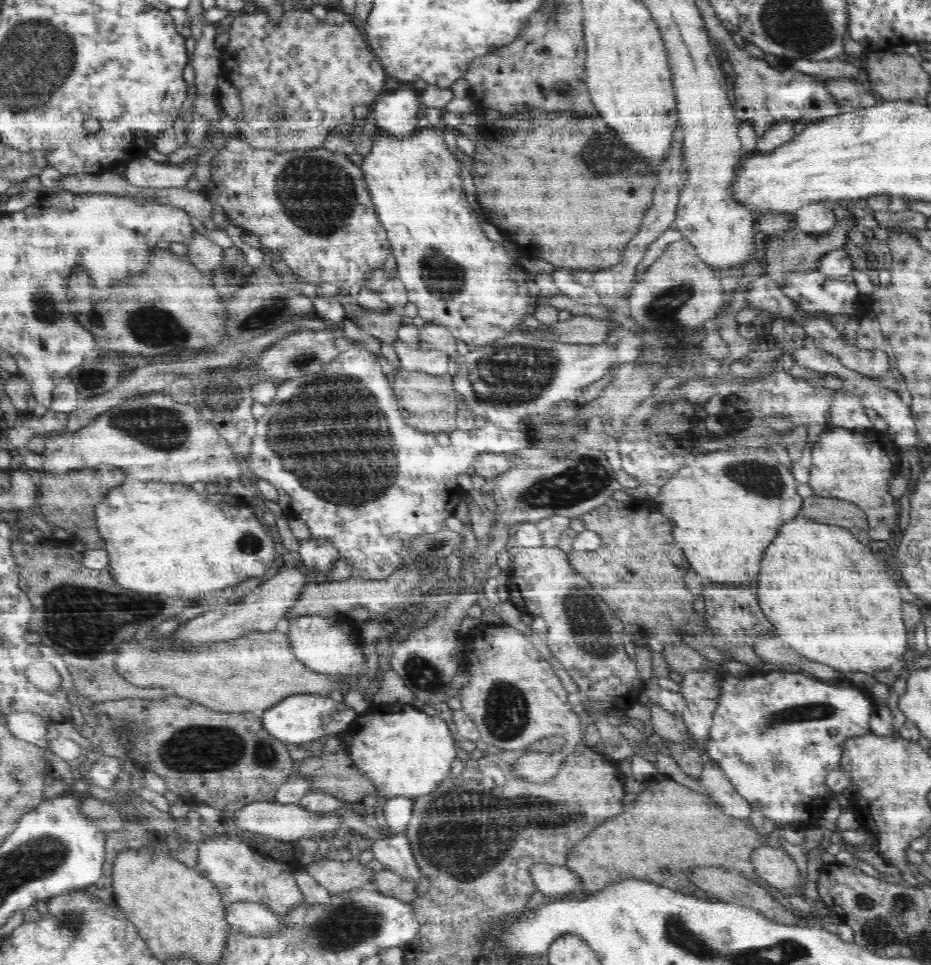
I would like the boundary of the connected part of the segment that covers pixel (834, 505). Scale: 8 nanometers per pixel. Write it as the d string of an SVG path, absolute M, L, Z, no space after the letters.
M813 494L803 500L800 516L823 526L847 528L864 545L873 540L867 516L852 502Z

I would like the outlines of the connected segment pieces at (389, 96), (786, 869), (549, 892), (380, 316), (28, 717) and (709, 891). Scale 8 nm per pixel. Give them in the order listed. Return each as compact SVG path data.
M412 86L383 92L374 104L375 124L396 138L410 136L418 127L424 104Z
M780 844L773 848L759 847L752 853L750 860L755 868L755 874L781 892L784 888L799 885L800 876L797 864L788 853L782 850Z
M540 864L530 866L530 877L534 879L537 890L546 898L566 899L583 894L578 875L566 865Z
M346 304L346 318L352 320L366 334L375 336L382 343L392 345L399 339L398 327L402 324L402 313L395 309L390 311L370 311L362 306Z
M16 712L6 715L6 727L10 730L10 735L16 739L24 740L46 750L48 742L47 726L48 723L42 717L33 713Z
M696 868L690 876L690 882L706 892L708 898L720 900L728 904L742 904L748 908L753 908L761 912L768 920L773 920L778 924L794 925L801 923L798 917L795 917L788 909L779 903L766 889L754 883L748 877L742 877L739 873L724 870L724 868Z

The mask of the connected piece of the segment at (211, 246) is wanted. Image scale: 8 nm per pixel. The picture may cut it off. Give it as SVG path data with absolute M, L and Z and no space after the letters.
M197 231L187 246L190 263L203 272L210 273L224 260L224 250L206 235L198 234Z

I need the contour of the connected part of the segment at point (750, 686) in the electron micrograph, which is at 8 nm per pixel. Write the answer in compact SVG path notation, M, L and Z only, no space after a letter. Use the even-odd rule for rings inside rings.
M781 669L778 671L753 673L743 678L736 678L731 675L724 675L720 684L720 698L718 706L713 715L713 724L710 730L710 739L708 744L708 756L713 759L713 764L719 767L729 779L729 782L736 787L736 790L751 805L752 808L764 813L764 816L776 823L776 829L787 826L804 827L808 820L816 820L825 812L826 804L833 798L835 792L826 785L826 778L834 770L839 769L841 756L845 749L846 740L864 736L871 733L869 728L870 718L875 714L877 705L873 697L867 690L858 690L848 684L830 684L830 682L814 682L813 676L804 676L804 674L788 674L790 669Z

